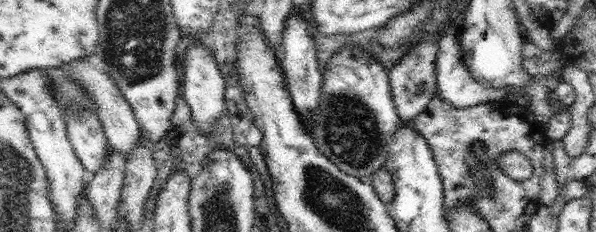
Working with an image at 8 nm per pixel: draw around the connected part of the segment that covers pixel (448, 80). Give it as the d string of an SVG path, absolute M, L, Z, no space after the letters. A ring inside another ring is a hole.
M460 17L455 20L455 26L451 26L447 30L445 36L441 36L438 40L438 54L436 55L436 76L437 76L437 93L449 107L469 108L469 106L477 106L487 101L501 101L507 99L507 89L486 88L483 83L471 77L467 71L466 65L462 62L462 49L460 42Z

